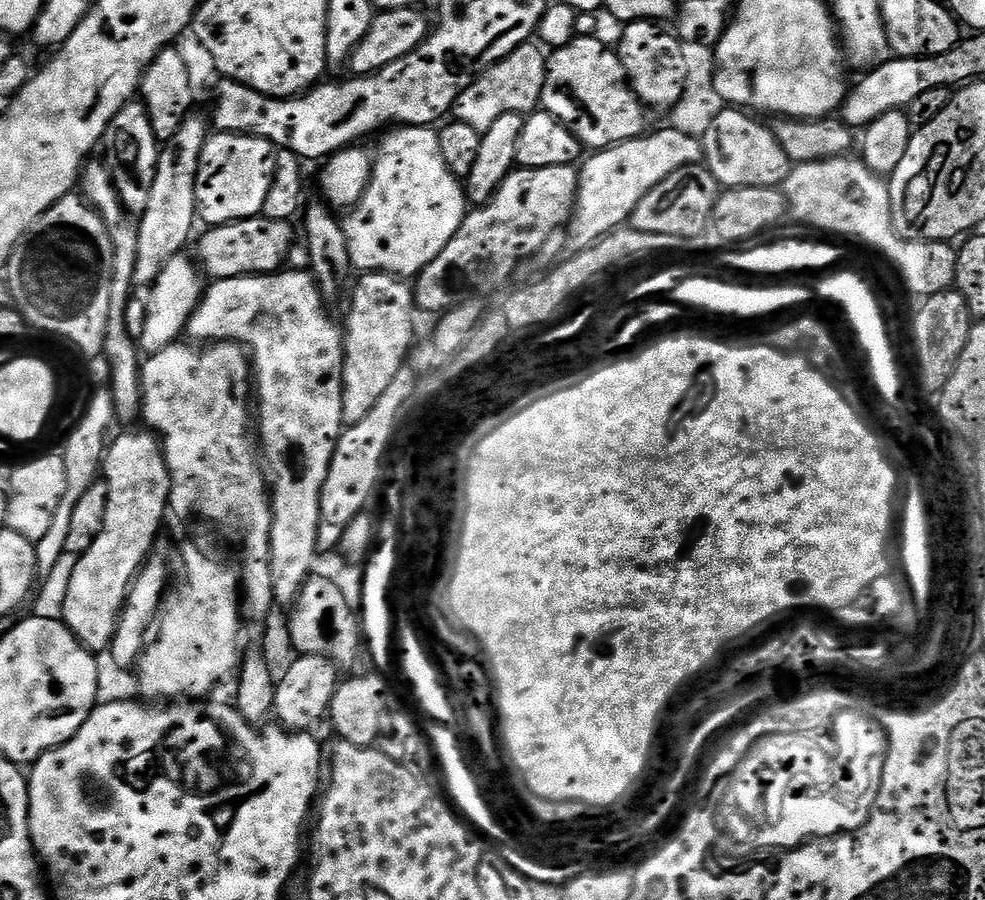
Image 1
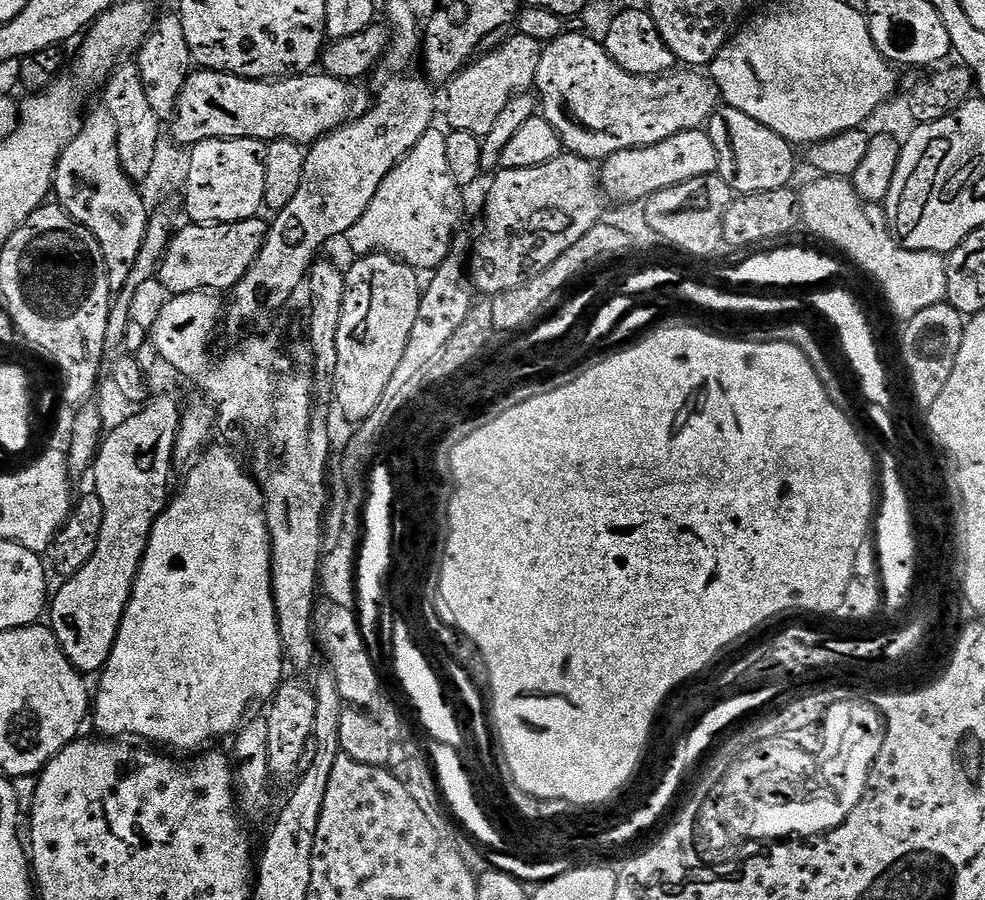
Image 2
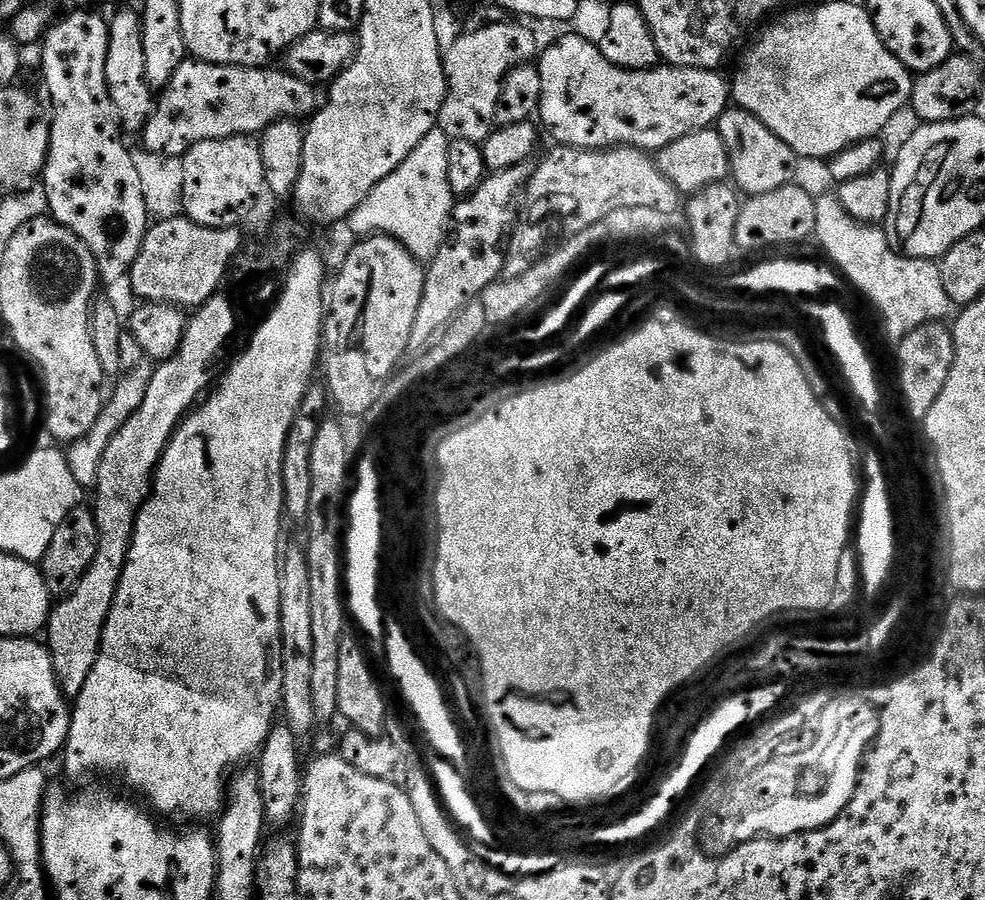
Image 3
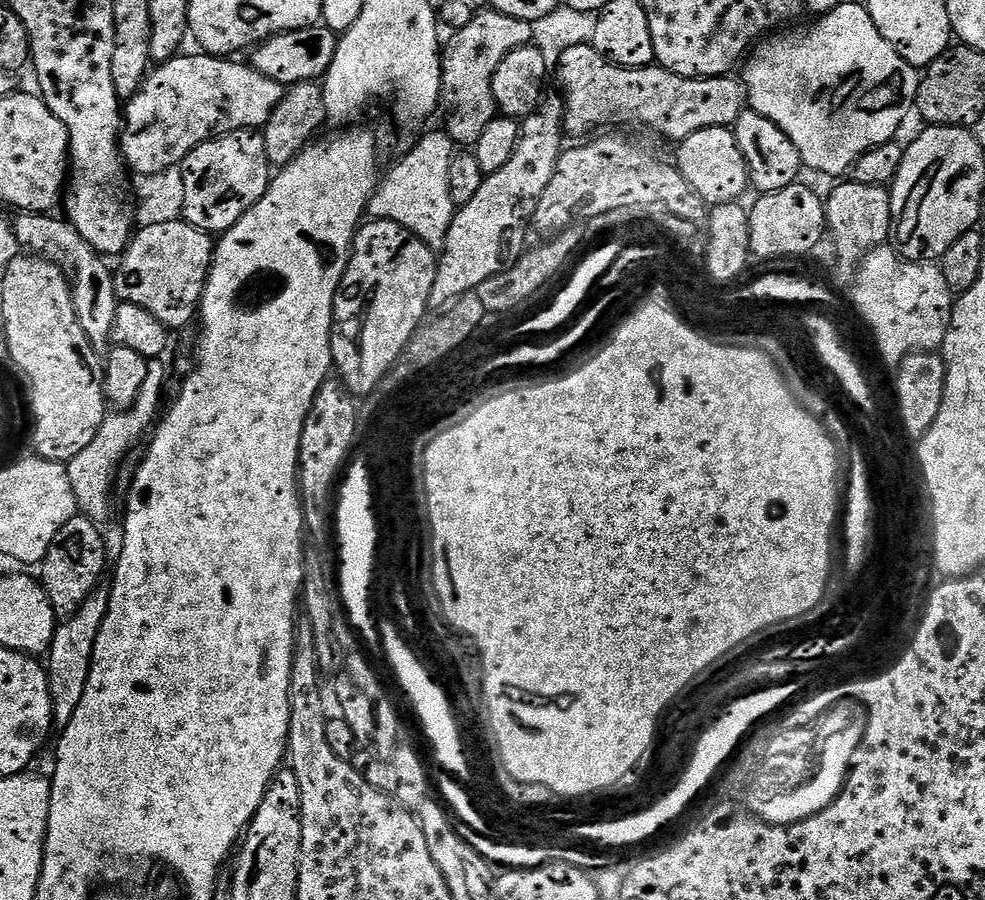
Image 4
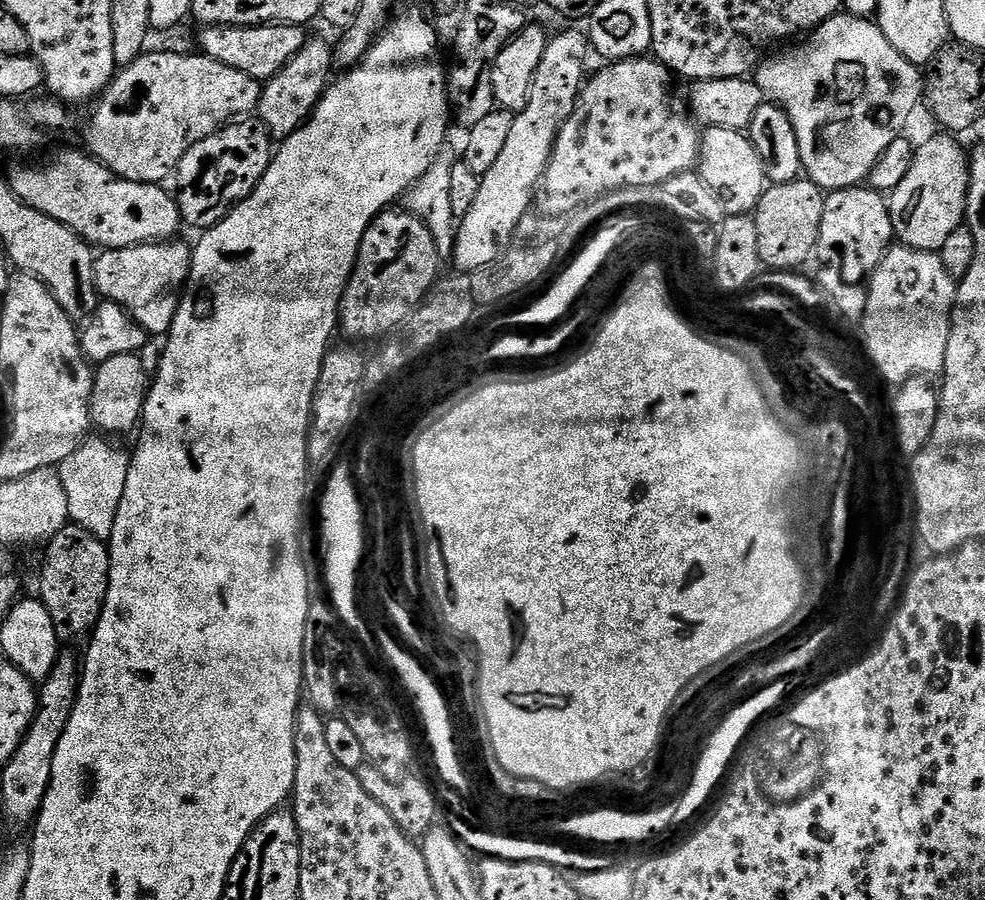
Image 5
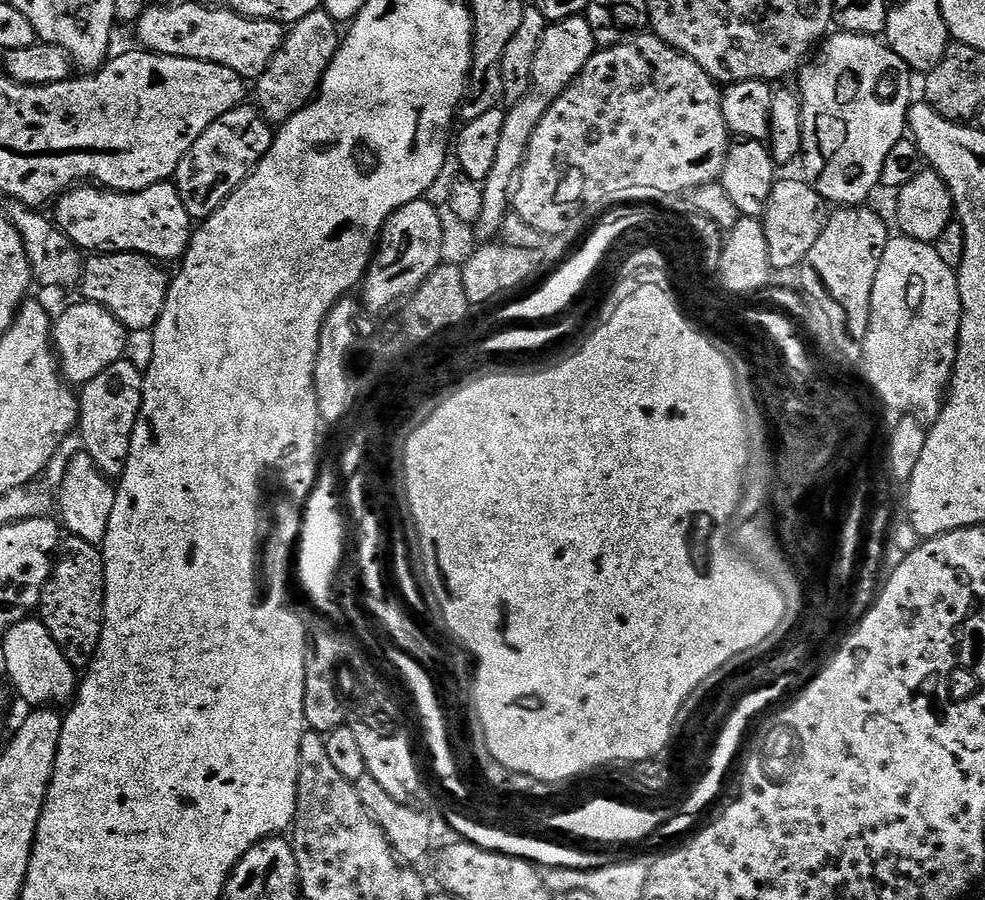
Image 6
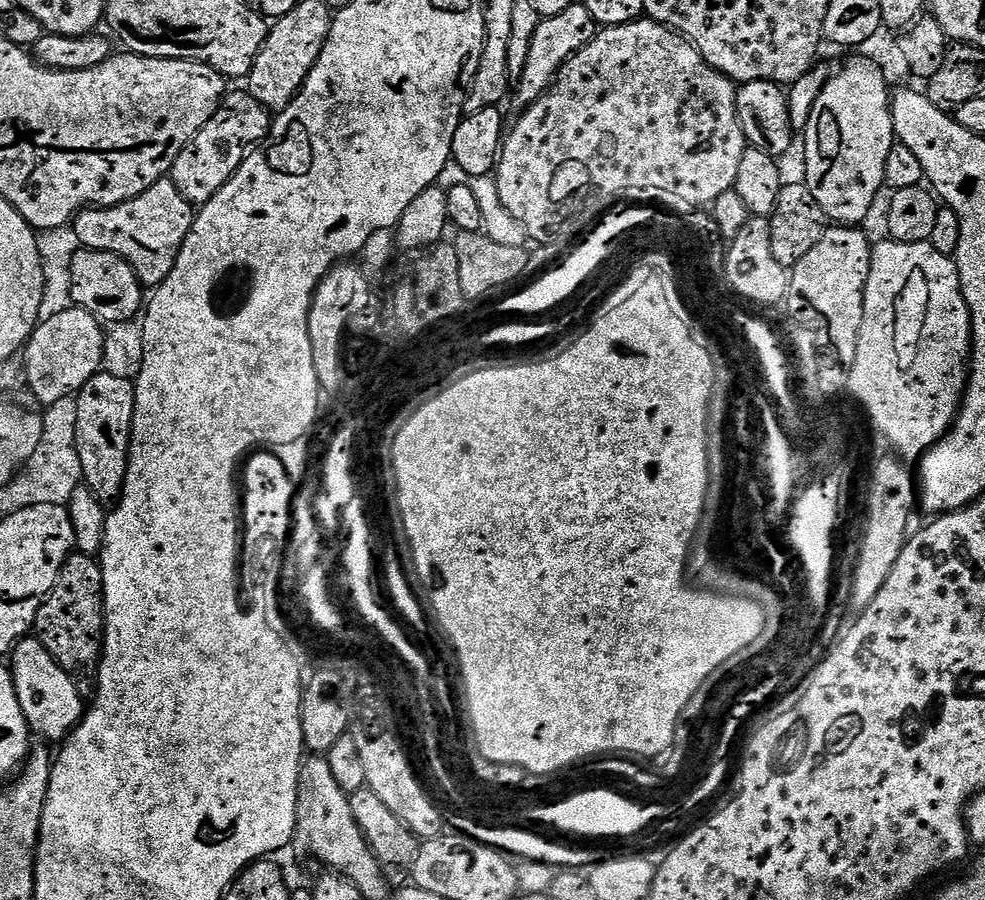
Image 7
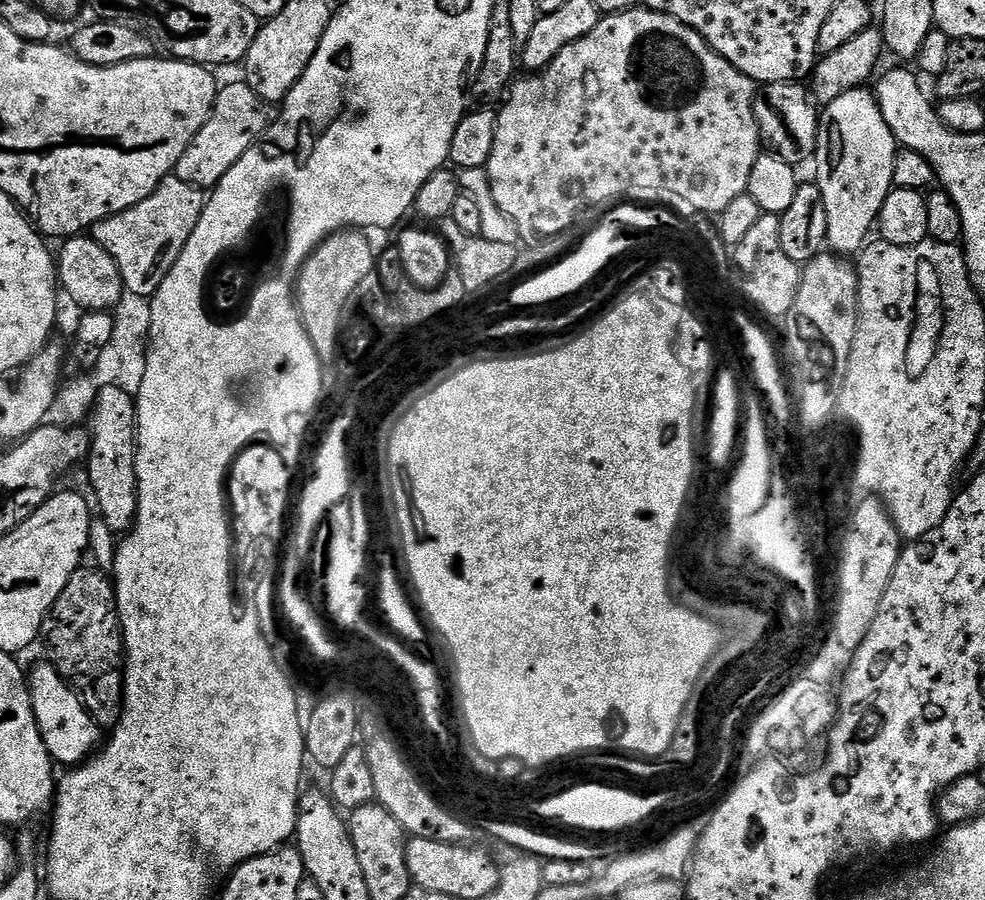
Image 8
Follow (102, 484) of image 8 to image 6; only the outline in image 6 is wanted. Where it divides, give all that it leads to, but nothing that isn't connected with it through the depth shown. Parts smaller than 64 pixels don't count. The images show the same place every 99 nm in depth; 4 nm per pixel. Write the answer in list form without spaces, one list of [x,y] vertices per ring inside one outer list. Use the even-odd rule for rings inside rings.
[[[127,358],[114,362],[114,366],[106,366],[98,378],[79,389],[78,440],[83,451],[91,456],[93,466],[106,477],[118,478],[124,472],[143,393],[144,372],[135,368]]]

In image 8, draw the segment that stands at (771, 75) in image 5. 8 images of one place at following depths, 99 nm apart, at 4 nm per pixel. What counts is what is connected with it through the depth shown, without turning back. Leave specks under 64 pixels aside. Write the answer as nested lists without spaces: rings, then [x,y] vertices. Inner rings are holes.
[[[864,86],[856,87],[860,88],[852,88],[841,96],[833,95],[833,100],[822,108],[814,157],[814,183],[826,206],[826,244],[833,253],[845,258],[855,257],[865,247],[868,231],[877,227],[882,206],[892,193],[894,158],[898,151],[875,95]]]

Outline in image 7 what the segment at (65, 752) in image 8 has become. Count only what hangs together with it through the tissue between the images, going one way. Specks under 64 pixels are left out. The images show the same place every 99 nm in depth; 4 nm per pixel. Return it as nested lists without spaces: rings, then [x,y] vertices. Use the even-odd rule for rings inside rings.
[[[29,634],[16,643],[10,653],[10,671],[14,678],[14,690],[18,694],[18,702],[22,702],[22,714],[26,714],[26,722],[33,733],[40,735],[44,742],[63,742],[68,739],[76,725],[84,719],[86,700],[80,697],[80,688],[75,684],[73,673],[68,672],[50,654],[43,642],[35,635]]]

